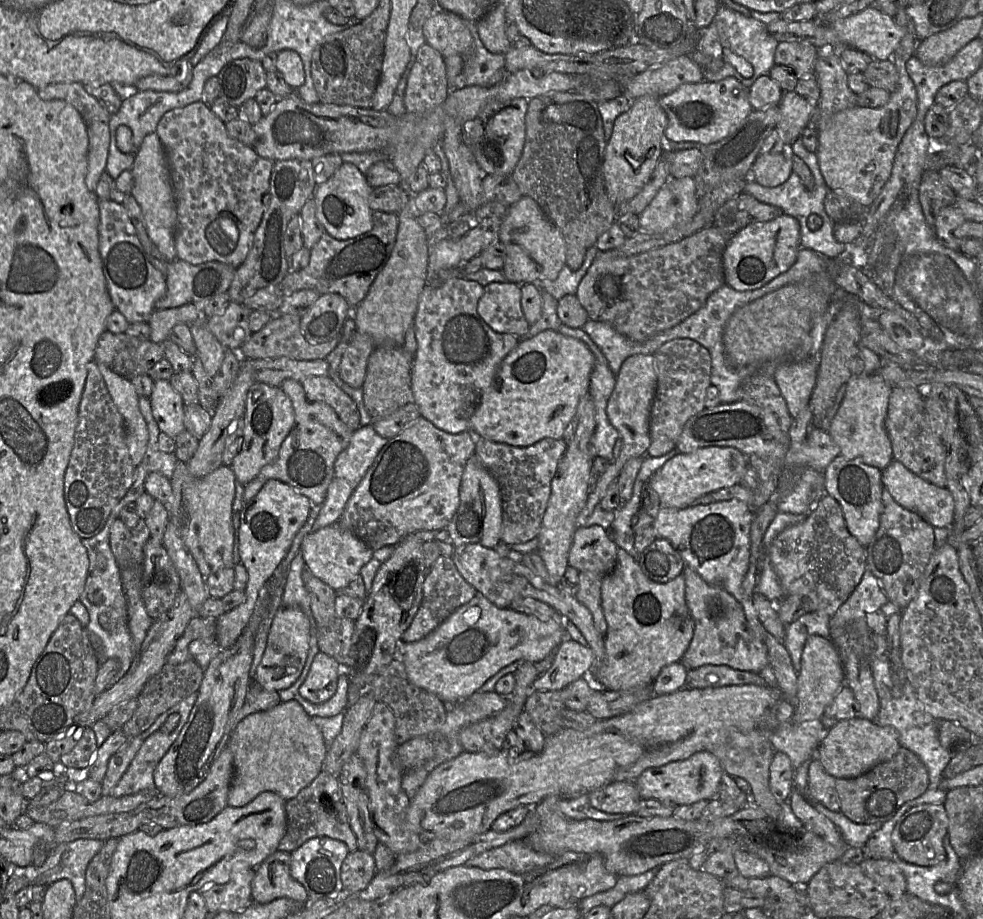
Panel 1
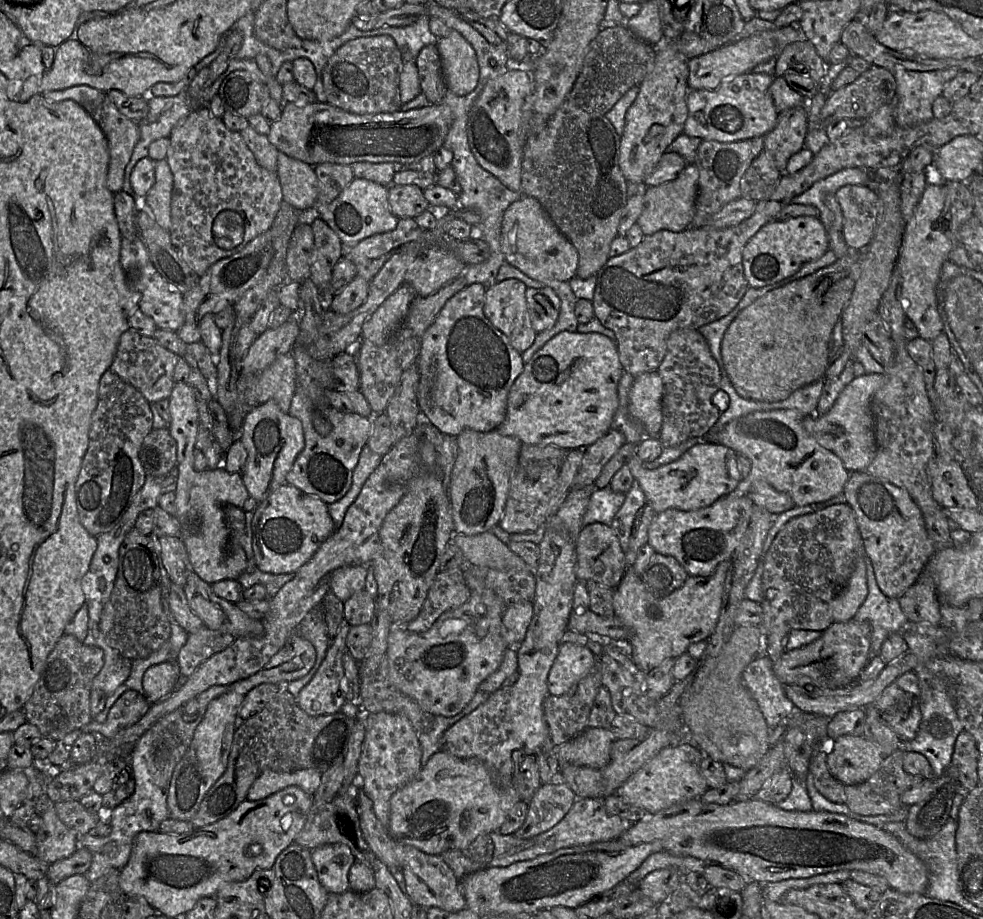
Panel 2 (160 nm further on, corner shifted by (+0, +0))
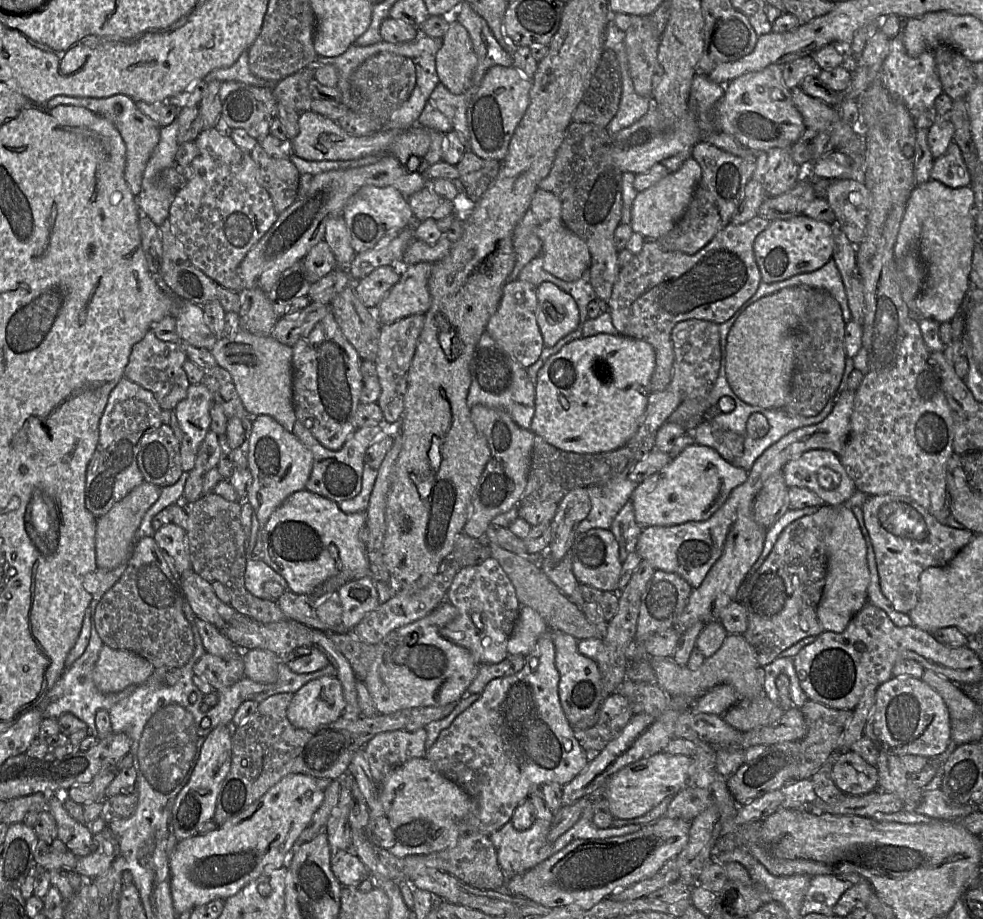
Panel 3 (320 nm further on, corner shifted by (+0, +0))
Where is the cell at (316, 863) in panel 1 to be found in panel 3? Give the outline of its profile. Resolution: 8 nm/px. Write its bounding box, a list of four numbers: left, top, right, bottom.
[331,850,369,887]

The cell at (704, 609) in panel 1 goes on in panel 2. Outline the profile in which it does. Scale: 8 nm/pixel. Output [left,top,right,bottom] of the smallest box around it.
[772,621,871,689]

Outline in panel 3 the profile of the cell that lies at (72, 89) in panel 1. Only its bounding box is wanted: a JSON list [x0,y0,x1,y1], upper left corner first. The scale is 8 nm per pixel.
[45,94,161,196]

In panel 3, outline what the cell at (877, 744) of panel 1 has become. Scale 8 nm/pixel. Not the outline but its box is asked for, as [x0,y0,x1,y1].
[830,750,879,795]

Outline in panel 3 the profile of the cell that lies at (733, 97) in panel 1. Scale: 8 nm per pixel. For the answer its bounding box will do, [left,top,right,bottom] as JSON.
[714,64,806,152]

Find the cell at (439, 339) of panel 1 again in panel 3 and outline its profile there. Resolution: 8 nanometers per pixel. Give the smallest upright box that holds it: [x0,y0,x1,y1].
[467,333,535,430]

